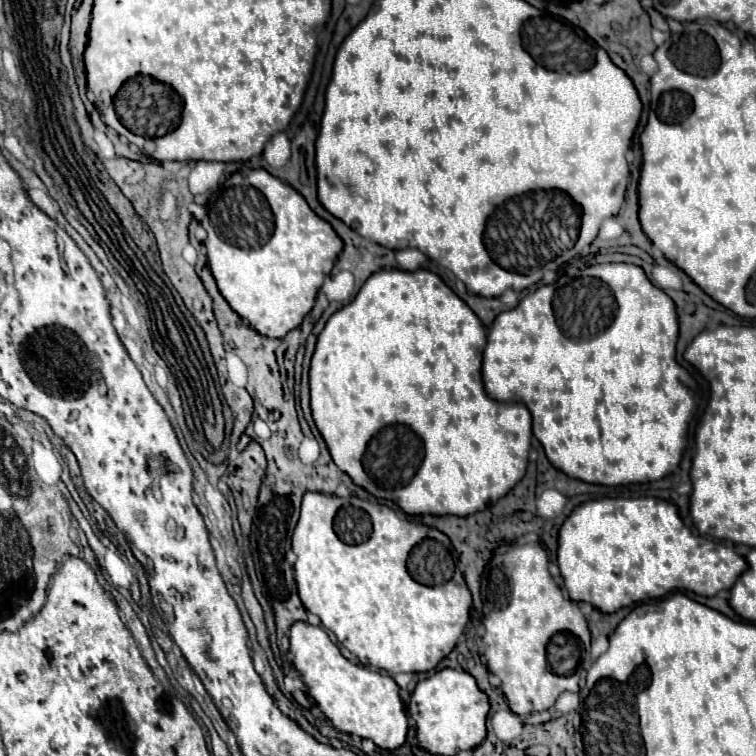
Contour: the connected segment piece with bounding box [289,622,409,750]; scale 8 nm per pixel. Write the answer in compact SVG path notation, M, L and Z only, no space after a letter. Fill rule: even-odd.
M297 622L291 626L289 640L293 666L303 676L307 694L337 730L369 738L385 750L395 750L405 742L409 730L407 712L401 700L401 688L389 674L369 670L347 660L321 626Z

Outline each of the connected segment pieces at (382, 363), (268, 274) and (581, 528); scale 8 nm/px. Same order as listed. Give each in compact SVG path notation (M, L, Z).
M393 268L393 270L379 270L371 274L367 282L361 286L359 294L327 320L325 328L317 338L317 346L315 346L315 354L309 370L313 418L327 442L327 448L335 464L343 472L347 472L355 484L363 486L367 492L371 492L377 498L393 500L407 514L469 516L473 512L493 506L499 498L503 498L525 476L525 470L527 470L529 444L533 436L531 412L521 402L497 402L487 396L483 388L483 376L481 376L485 342L487 342L487 334L485 334L483 322L437 274L425 268L419 268L415 272Z
M265 168L249 170L245 176L233 172L223 186L211 194L205 206L207 216L201 224L207 230L207 240L203 244L207 246L209 268L221 294L249 326L257 328L257 332L269 338L283 338L289 330L297 328L313 308L325 276L331 272L335 258L343 250L343 240L329 222L309 208L307 200L293 186L271 176Z
M601 498L577 506L559 530L557 562L565 588L573 600L591 602L601 612L617 612L643 600L661 598L673 590L691 590L699 596L715 596L721 590L731 590L741 572L747 570L747 560L733 546L695 536L683 524L679 508L661 498Z

